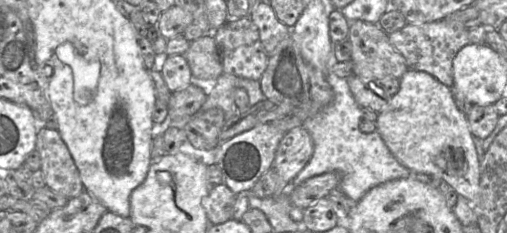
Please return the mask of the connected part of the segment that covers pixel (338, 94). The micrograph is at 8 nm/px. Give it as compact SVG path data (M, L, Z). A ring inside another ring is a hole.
M328 73L326 78L333 91L333 100L316 115L302 123L311 135L314 152L303 169L291 183L286 185L282 193L288 194L307 179L325 172L339 174L339 188L349 198L352 206L360 201L371 188L391 180L412 177L434 188L439 187L441 179L438 177L415 173L400 164L377 131L362 132L359 129L362 108L355 101L347 79L333 73Z

